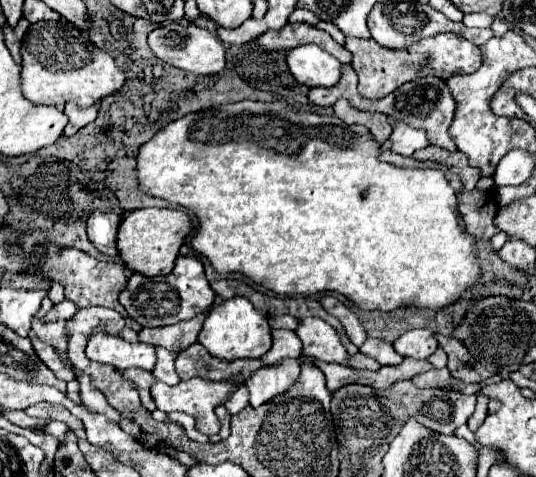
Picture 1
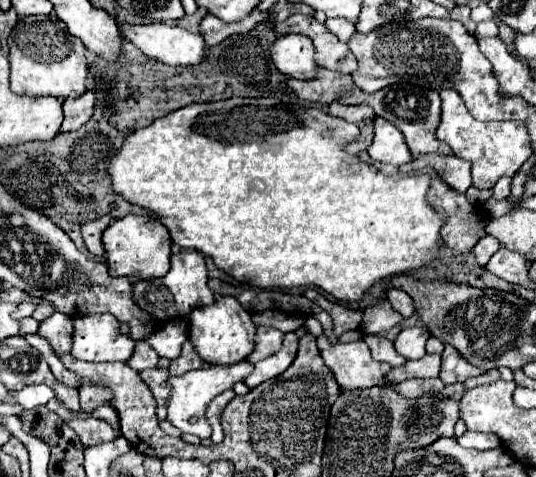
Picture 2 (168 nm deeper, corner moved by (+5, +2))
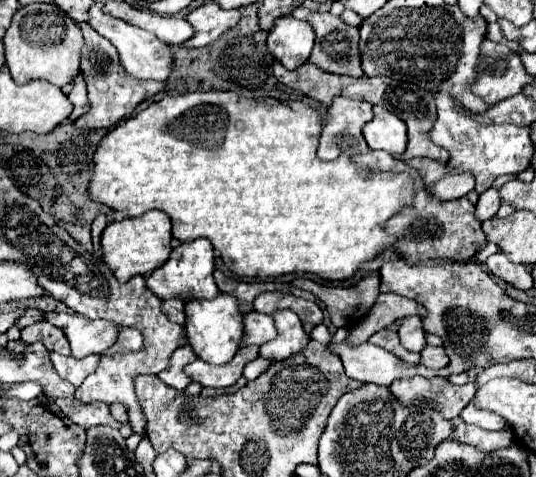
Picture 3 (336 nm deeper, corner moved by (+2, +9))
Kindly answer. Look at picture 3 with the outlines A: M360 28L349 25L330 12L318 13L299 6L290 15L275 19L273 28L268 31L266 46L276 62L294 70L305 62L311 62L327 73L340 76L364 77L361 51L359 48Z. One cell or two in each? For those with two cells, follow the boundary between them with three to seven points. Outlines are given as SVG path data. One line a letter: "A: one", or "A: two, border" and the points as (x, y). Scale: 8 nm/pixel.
A: two, border (290, 15), (305, 20), (315, 33), (315, 40), (308, 61)

